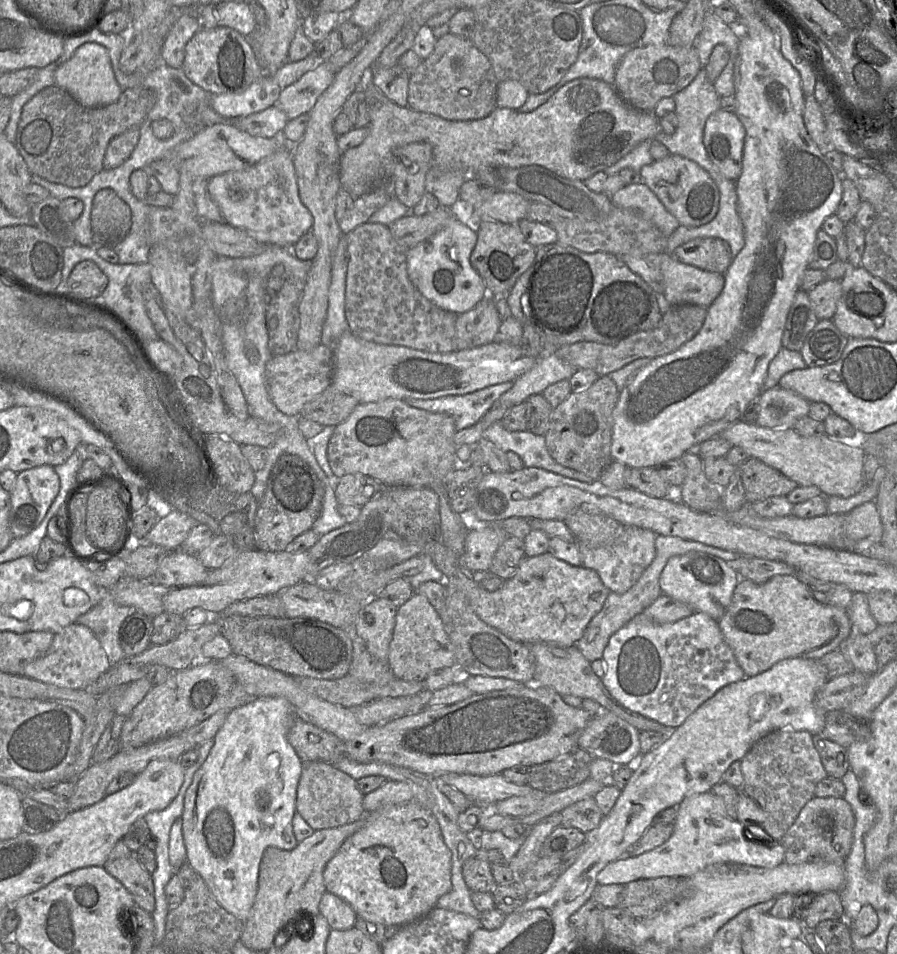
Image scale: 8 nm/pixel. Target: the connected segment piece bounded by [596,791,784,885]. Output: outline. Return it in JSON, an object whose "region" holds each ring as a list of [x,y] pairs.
{"region":[[[711,791],[694,794],[683,799],[677,806],[677,816],[673,822],[673,832],[670,838],[661,846],[648,852],[619,858],[607,864],[597,875],[599,885],[627,884],[639,879],[658,877],[690,877],[709,865],[719,863],[736,863],[762,868],[773,868],[784,862],[784,847],[780,842],[770,841],[766,835],[753,834],[747,831],[742,823],[729,819],[723,813],[722,800]]]}

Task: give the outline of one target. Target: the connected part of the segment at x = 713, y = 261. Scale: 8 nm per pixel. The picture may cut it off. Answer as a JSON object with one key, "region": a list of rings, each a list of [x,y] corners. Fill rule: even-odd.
{"region":[[[717,237],[691,239],[676,247],[672,255],[685,264],[723,274],[733,261],[729,244]]]}

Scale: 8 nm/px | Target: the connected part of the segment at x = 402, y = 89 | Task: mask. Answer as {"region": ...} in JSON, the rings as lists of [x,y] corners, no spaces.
{"region":[[[399,64],[392,67],[372,66],[373,83],[391,101],[401,107],[408,105],[410,74]]]}

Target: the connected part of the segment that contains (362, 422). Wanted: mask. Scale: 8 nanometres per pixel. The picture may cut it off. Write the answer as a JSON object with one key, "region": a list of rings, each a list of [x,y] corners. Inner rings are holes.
{"region":[[[392,398],[358,404],[350,416],[335,427],[328,443],[327,458],[336,478],[347,474],[361,473],[371,476],[386,488],[443,484],[443,479],[457,468],[457,447],[454,443],[456,432],[452,416],[414,408],[400,399]]]}

